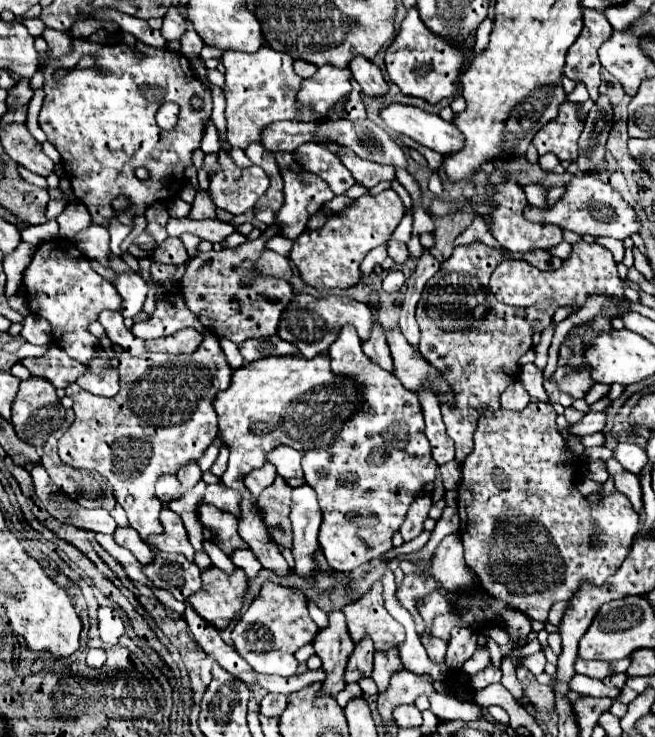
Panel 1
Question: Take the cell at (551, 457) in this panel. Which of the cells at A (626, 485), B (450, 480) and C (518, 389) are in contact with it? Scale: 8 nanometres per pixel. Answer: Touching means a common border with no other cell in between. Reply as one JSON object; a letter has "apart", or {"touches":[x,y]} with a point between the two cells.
{"A":{"touches":[629,501]},"B":{"touches":[460,477]},"C":{"touches":[514,409]}}

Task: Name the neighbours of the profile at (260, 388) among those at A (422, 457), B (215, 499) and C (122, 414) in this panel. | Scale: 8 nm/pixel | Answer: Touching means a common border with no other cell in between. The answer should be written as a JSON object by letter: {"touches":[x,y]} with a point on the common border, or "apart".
{"A":{"touches":[347,416]},"B":{"touches":[236,491]},"C":{"touches":[214,409]}}

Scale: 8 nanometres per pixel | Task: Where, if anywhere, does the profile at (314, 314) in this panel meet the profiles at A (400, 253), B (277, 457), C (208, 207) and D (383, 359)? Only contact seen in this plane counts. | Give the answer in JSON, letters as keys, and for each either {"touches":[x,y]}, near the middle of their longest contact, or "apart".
{"A":"apart","B":"apart","C":"apart","D":{"touches":[370,334]}}

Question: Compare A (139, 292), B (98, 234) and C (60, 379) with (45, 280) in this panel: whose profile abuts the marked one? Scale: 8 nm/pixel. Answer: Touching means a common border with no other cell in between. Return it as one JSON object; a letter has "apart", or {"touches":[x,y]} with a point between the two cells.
{"A":{"touches":[117,293]},"B":{"touches":[79,250]},"C":{"touches":[74,358]}}

